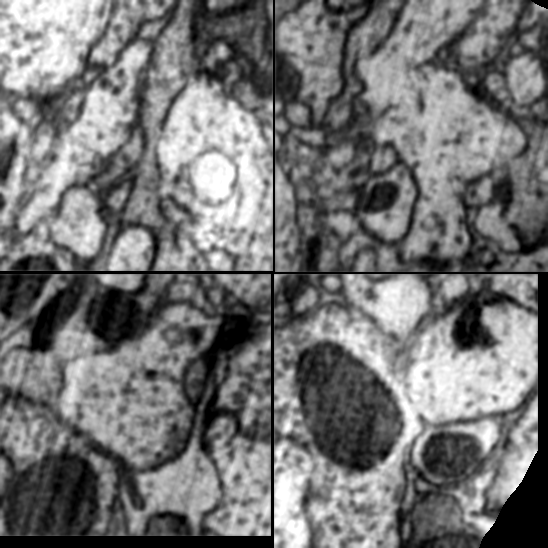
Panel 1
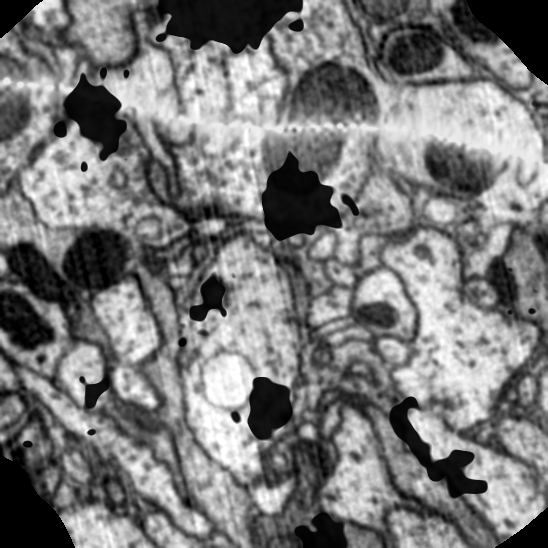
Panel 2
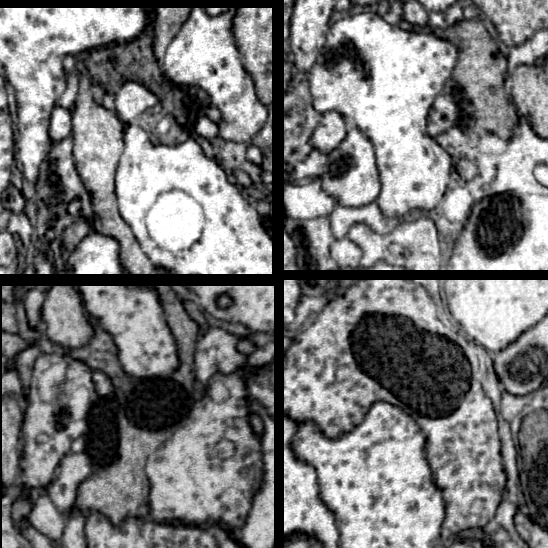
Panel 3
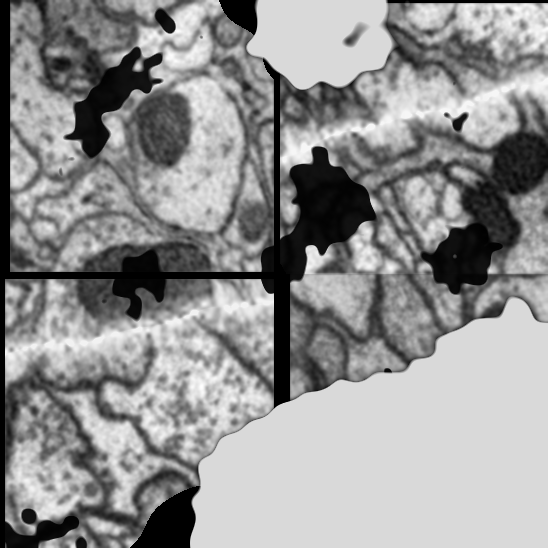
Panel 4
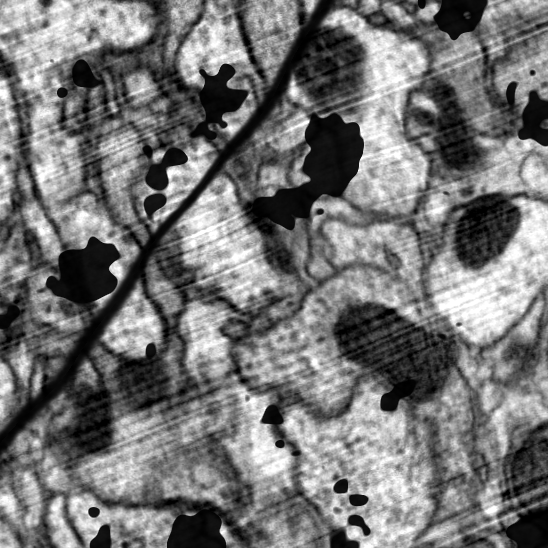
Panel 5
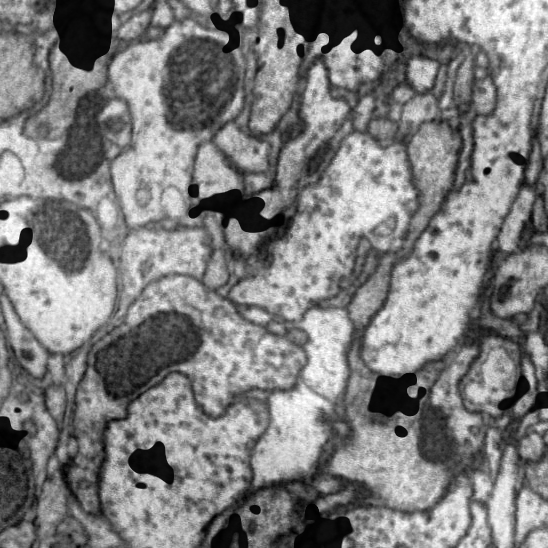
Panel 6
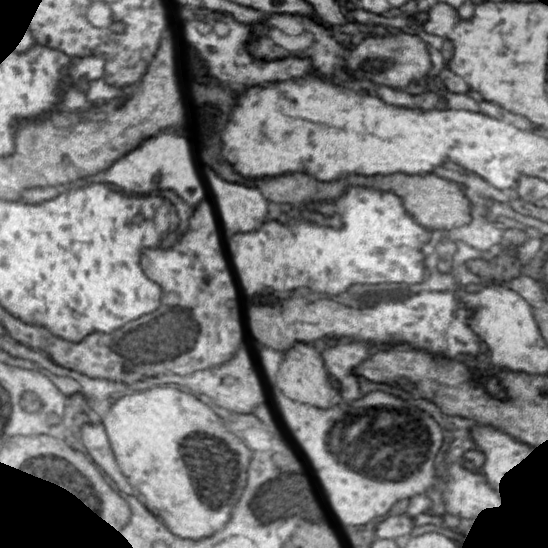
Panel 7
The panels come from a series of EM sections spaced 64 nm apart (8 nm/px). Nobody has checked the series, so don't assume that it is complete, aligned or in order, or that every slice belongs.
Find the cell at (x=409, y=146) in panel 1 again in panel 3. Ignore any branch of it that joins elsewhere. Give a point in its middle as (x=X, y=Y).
(x=384, y=81)

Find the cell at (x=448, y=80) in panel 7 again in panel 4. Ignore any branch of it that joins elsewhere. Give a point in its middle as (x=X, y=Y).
(x=293, y=107)

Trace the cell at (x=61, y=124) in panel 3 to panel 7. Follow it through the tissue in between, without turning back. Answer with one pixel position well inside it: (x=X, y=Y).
(x=530, y=189)

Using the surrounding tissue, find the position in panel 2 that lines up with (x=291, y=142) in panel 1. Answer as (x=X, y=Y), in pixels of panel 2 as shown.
(x=314, y=393)

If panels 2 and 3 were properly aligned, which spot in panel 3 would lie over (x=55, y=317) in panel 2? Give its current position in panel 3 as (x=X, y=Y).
(x=88, y=384)

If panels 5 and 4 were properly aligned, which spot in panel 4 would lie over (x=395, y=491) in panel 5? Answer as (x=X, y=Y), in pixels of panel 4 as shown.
(x=236, y=403)

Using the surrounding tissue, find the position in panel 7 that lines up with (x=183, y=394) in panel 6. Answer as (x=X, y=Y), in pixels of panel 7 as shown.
(x=138, y=286)

